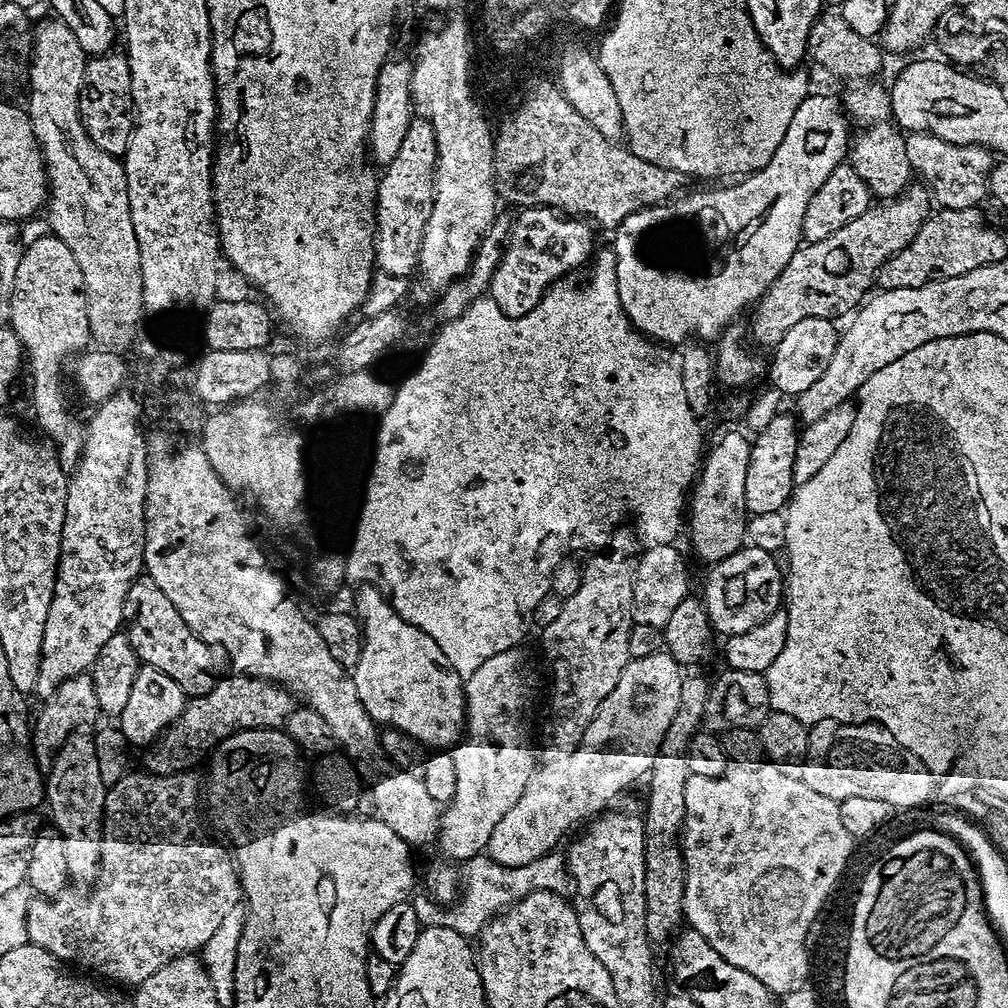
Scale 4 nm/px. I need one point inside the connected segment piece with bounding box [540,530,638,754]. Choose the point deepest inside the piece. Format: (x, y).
(587, 643)

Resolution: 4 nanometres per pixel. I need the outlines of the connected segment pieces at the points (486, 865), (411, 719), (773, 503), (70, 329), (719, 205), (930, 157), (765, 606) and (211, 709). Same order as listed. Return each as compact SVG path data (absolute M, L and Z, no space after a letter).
M486 854L471 856L469 860L459 865L460 891L454 902L447 906L431 899L417 899L416 913L421 925L437 924L450 930L458 930L458 934L469 938L479 937L480 931L488 925L492 917L499 915L504 909L518 903L526 894L537 890L548 890L559 882L560 876L556 871L563 869L566 864L563 855L549 854L530 862L526 866L502 866L490 859Z
M360 586L356 592L356 608L354 615L360 621L362 639L360 657L350 675L358 690L358 698L362 698L362 706L366 706L366 714L375 720L377 725L391 726L407 736L413 736L421 745L432 750L448 750L460 743L464 735L464 680L450 666L446 654L438 650L438 642L430 638L418 626L406 622L392 608L385 593L376 586Z
M777 414L759 429L751 441L750 466L746 466L746 509L751 515L779 512L792 499L794 485L794 454L800 441L795 415Z
M51 234L38 237L33 244L31 241L24 249L22 262L18 262L18 274L14 274L14 286L7 301L7 323L24 345L30 364L32 360L32 408L36 411L41 430L45 432L41 433L54 442L61 461L71 461L82 447L86 428L64 401L64 392L60 389L60 367L67 356L75 357L89 347L92 331L82 270L78 270L78 261L74 254L70 254L70 246Z
M809 95L800 103L798 110L794 110L794 118L790 118L790 126L786 126L786 134L782 134L782 142L778 142L778 150L774 150L770 162L766 162L764 168L757 168L751 174L745 175L735 182L725 183L728 184L725 188L704 188L701 192L685 191L683 194L677 194L661 203L638 208L624 217L614 229L616 237L610 244L610 251L616 256L618 298L622 302L622 310L628 315L628 321L645 336L665 346L676 346L689 338L696 337L704 342L715 341L720 333L739 317L736 315L744 307L747 309L749 306L755 305L756 301L764 295L764 291L774 282L774 278L778 278L778 274L782 274L786 262L790 262L790 258L794 258L797 248L802 243L806 206L810 206L810 198L814 198L814 194L818 194L818 186L822 186L822 182L826 182L826 178L830 178L830 174L834 174L838 165L845 163L850 151L848 124L850 125L849 117L837 97L835 100L832 96Z
M910 132L905 135L906 155L910 158L910 166L913 173L926 185L931 199L937 200L940 208L974 208L983 205L983 200L988 196L988 179L992 173L994 153L990 148L984 148L980 144L955 144L948 142L946 138L940 138L929 132Z
M745 546L709 567L712 569L708 572L702 599L717 633L724 632L725 637L742 634L758 626L758 622L766 622L766 618L781 607L786 594L786 576L781 561L779 564L776 559L771 552Z
M228 674L225 680L224 677L217 679L209 692L193 696L185 703L180 717L159 740L147 745L143 767L159 776L195 769L195 764L204 755L205 759L215 752L226 738L246 730L280 728L297 706L296 697L281 684L253 676Z

